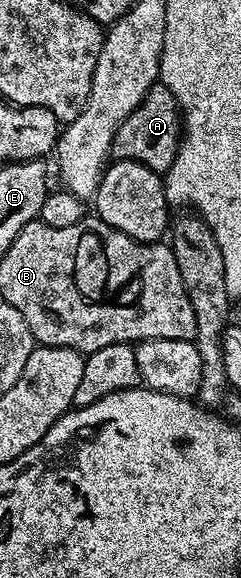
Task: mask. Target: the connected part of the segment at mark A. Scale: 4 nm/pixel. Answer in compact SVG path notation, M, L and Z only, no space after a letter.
M159 83L150 88L140 107L136 107L136 111L132 111L128 119L124 119L120 131L116 131L112 153L115 158L139 161L153 173L165 175L168 167L172 167L172 159L176 159L183 132L182 110L178 108L172 91Z

